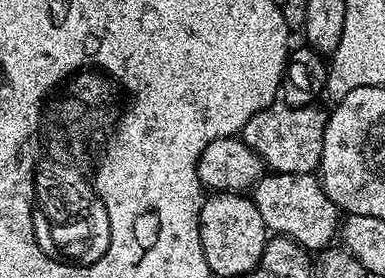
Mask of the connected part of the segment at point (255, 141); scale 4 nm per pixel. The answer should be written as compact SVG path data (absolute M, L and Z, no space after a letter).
M274 103L268 105L266 109L261 109L241 128L240 138L245 142L251 151L255 151L261 156L262 161L270 170L278 173L313 173L321 164L321 140L325 134L326 114L317 110L316 104L307 107L292 109L290 105L284 103Z

